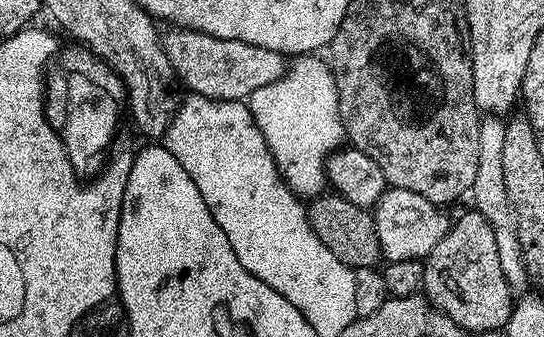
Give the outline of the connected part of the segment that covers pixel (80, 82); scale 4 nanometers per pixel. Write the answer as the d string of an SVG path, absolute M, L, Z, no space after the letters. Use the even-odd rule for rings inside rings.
M75 74L64 78L68 79L60 79L50 87L51 102L53 99L64 110L64 120L58 123L58 134L76 174L92 177L101 170L102 160L117 138L116 122L120 119L120 107L116 104L115 97L99 91L93 80Z

